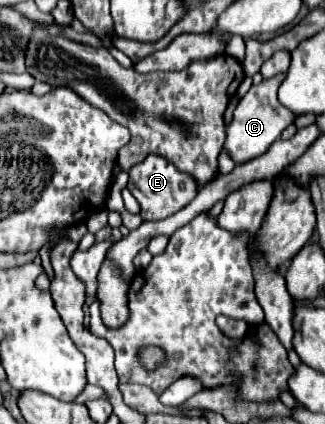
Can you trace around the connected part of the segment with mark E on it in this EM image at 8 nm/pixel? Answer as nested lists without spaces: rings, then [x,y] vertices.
[[[149,154],[143,162],[133,166],[133,170],[129,170],[127,188],[141,204],[143,220],[163,220],[175,212],[179,212],[181,208],[185,208],[197,196],[197,182],[193,182],[193,178],[189,178],[187,174],[177,172],[171,162],[167,162],[165,158],[161,158],[157,154]]]

